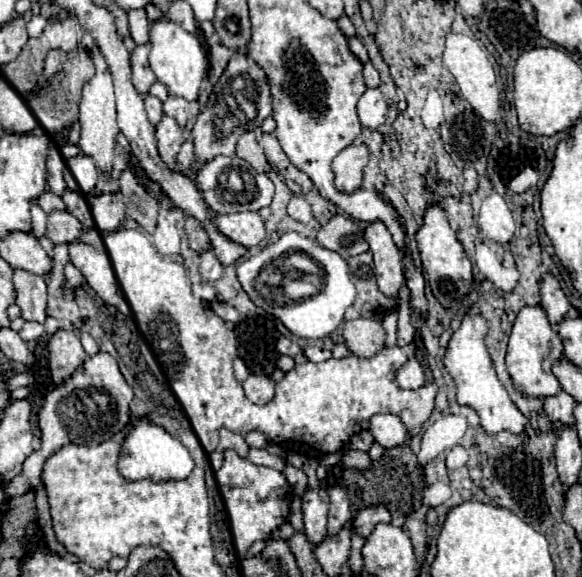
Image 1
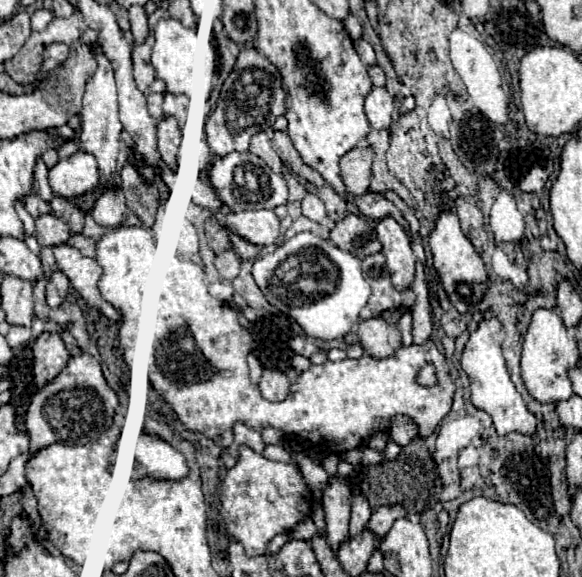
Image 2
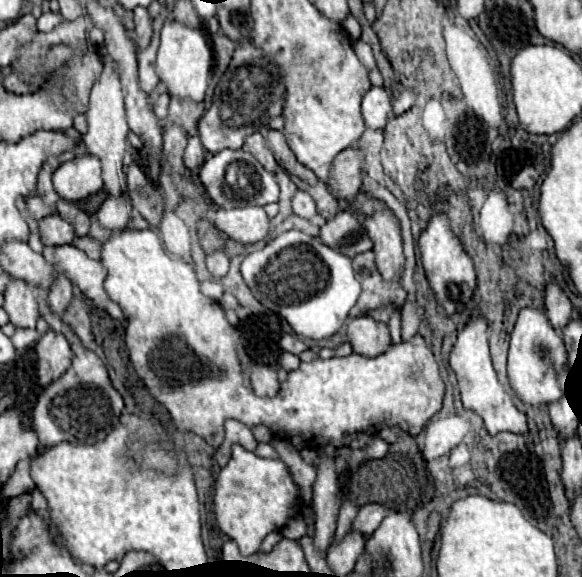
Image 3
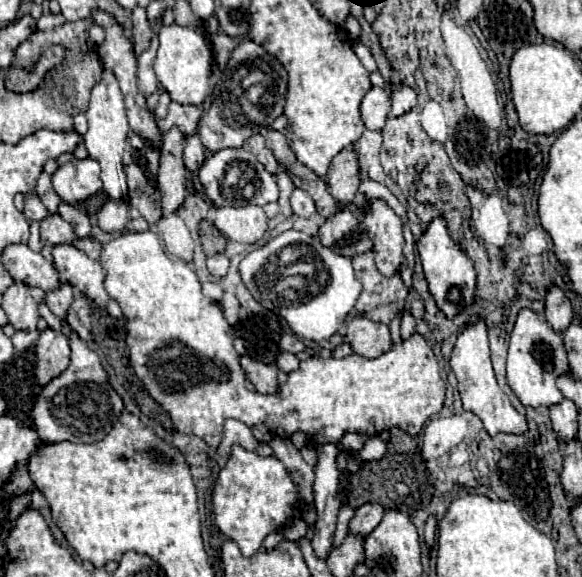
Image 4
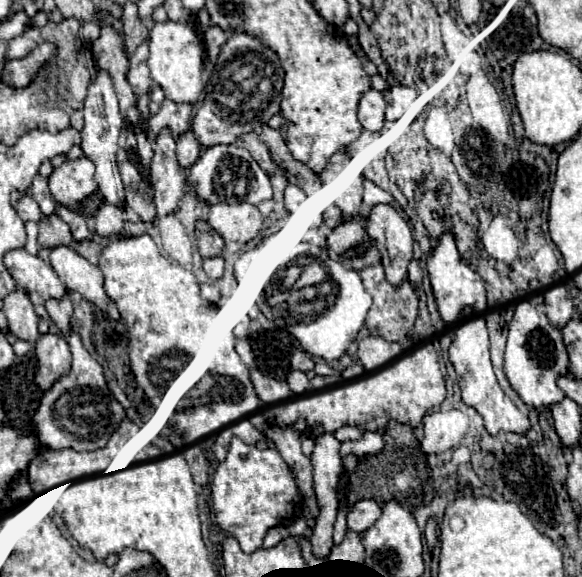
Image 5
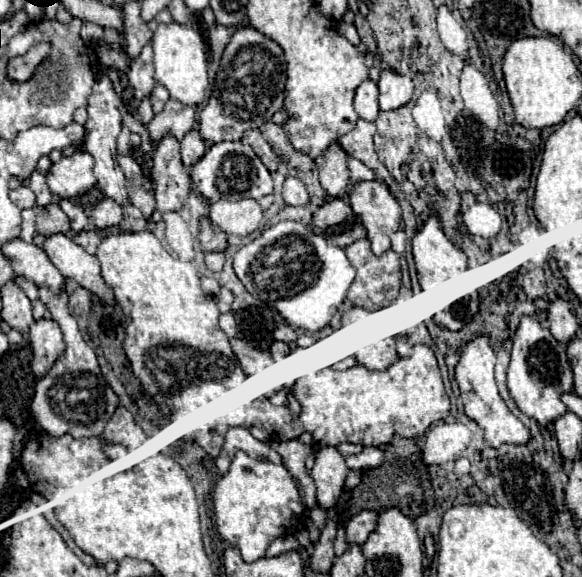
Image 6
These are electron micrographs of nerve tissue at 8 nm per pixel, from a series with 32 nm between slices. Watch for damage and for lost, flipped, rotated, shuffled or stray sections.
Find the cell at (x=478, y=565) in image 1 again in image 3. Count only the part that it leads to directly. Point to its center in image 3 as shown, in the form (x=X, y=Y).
(x=494, y=568)

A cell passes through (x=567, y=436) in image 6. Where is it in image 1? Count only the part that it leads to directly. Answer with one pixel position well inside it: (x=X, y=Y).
(x=560, y=409)

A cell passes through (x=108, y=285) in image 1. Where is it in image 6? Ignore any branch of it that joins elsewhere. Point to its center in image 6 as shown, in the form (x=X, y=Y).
(x=73, y=262)

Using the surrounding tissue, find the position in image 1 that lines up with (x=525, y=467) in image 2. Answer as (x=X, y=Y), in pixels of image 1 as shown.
(x=515, y=468)

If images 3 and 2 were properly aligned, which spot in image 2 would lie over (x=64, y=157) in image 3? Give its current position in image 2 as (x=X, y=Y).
(x=59, y=156)

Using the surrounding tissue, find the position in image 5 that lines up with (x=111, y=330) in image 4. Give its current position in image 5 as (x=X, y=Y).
(x=112, y=335)

